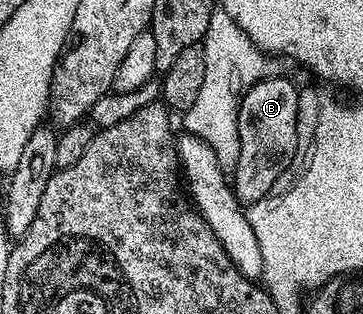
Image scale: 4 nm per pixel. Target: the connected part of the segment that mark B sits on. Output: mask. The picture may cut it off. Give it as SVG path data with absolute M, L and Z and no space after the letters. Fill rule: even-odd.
M286 77L263 78L263 80L245 91L240 101L240 109L237 111L238 139L241 140L241 154L238 155L235 172L230 177L232 192L236 194L236 198L241 205L245 207L253 205L255 201L270 193L274 183L287 171L288 165L294 159L294 151L298 143L296 116L298 115L299 94L300 89L298 86L290 83Z

